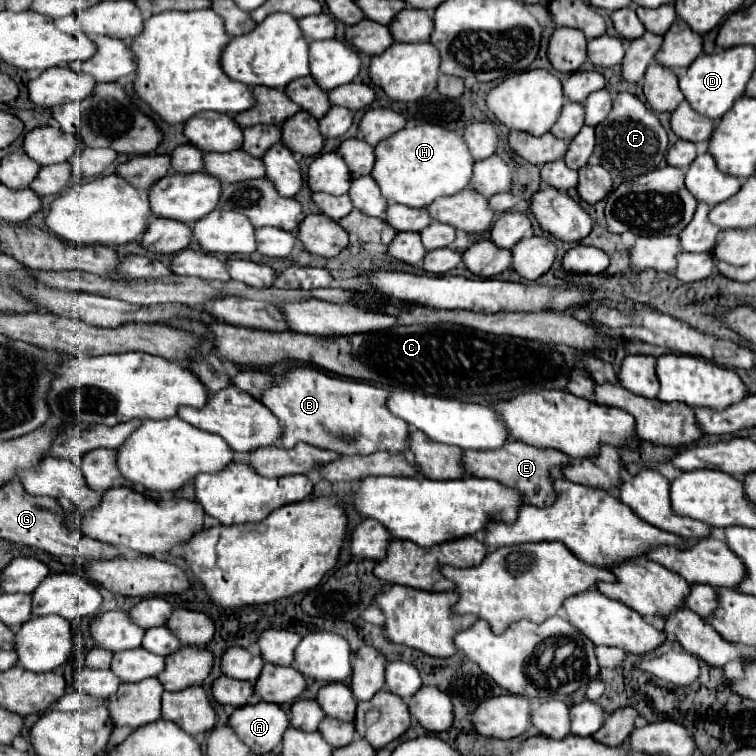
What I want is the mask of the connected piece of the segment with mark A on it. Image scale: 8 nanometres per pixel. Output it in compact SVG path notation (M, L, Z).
M258 702L236 708L228 718L228 726L254 754L264 754L280 746L290 718L280 706Z

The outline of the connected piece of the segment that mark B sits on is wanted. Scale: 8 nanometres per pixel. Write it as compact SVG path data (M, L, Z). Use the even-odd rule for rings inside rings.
M292 368L284 382L278 382L264 392L262 404L268 406L280 420L284 428L282 446L286 448L294 448L298 442L306 442L346 456L366 456L378 450L406 452L406 438L410 436L410 430L406 422L388 410L388 398L388 390L368 382L328 376L316 368Z

